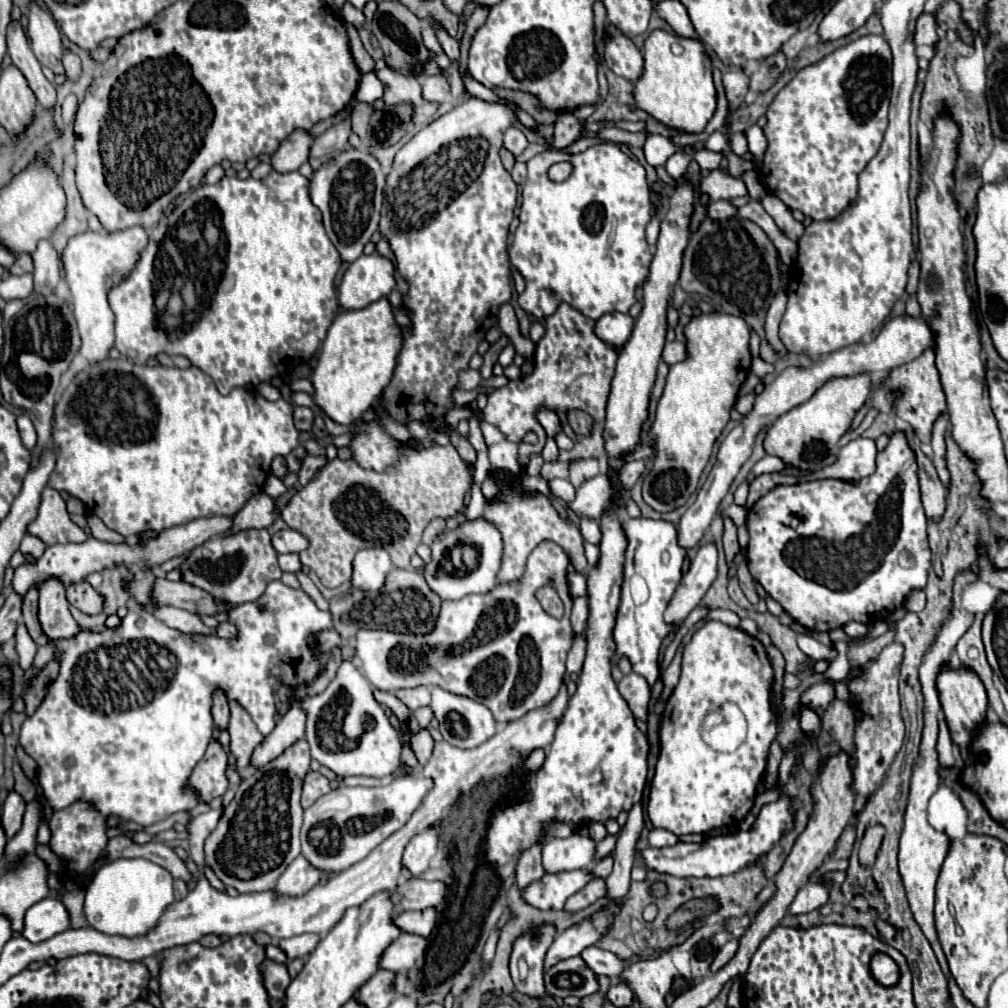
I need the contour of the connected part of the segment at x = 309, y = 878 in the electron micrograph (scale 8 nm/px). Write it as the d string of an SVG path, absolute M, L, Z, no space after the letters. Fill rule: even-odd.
M298 855L278 877L272 891L276 897L302 897L312 889L312 885L318 885L322 877L324 875L318 875L318 871L314 871L314 867L306 863L304 855Z

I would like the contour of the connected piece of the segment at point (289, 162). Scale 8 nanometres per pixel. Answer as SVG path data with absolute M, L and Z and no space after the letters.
M294 131L270 155L270 165L276 173L296 171L304 161L308 161L308 149L310 149L308 133L306 131Z

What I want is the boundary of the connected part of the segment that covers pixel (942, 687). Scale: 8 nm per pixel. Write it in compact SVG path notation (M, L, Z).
M944 665L940 669L940 673L938 673L936 689L938 689L942 711L946 715L946 721L948 721L948 727L950 727L950 733L952 733L954 741L962 749L970 747L970 739L974 735L974 727L978 727L978 723L982 723L982 719L986 717L988 699L986 699L986 691L982 687L982 681L978 679L978 675L976 675L976 671L972 667L954 669L950 665Z

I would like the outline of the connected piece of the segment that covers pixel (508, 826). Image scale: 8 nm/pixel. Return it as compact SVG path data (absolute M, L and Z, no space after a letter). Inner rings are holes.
M616 511L606 513L600 521L600 527L602 557L588 573L588 649L578 689L574 697L570 697L568 709L558 723L550 755L536 773L536 789L532 791L532 799L496 811L490 821L486 833L486 859L494 867L510 863L514 853L528 849L536 839L540 839L542 825L554 819L570 825L580 825L582 821L584 825L594 821L604 823L610 817L616 819L620 811L628 811L636 801L642 799L642 791L646 787L648 741L646 735L636 727L630 707L620 697L618 687L610 677L610 655L614 655L612 627L620 599L626 537L622 535Z

